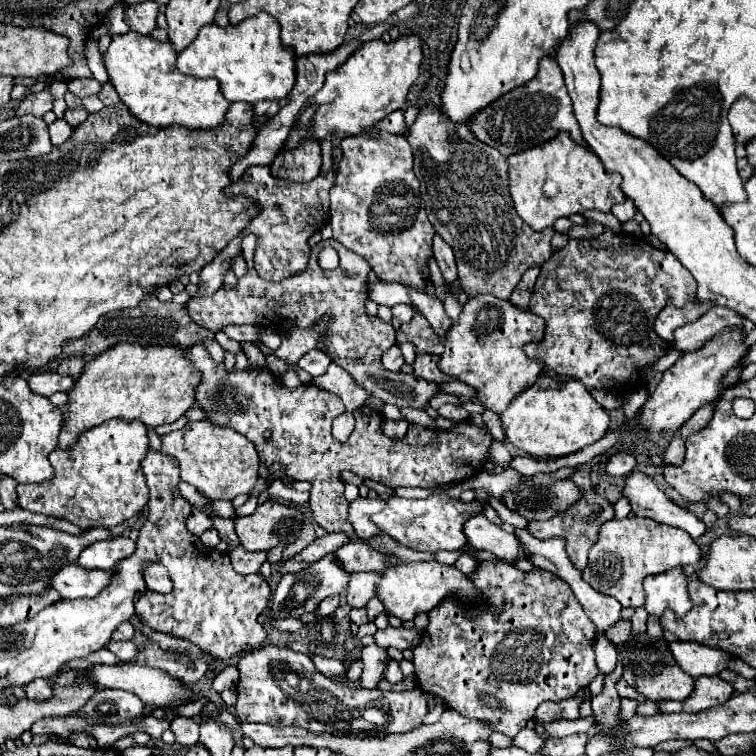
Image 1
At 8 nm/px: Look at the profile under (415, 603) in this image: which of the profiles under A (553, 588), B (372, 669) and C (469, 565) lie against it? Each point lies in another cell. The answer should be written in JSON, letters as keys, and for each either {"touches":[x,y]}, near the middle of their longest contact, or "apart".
{"A":{"touches":[463,604]},"B":"apart","C":{"touches":[460,570]}}

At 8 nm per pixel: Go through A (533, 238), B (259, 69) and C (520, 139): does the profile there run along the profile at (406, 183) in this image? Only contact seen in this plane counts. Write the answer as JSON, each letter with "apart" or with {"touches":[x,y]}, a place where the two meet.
{"A":{"touches":[419,185]},"B":"apart","C":"apart"}

